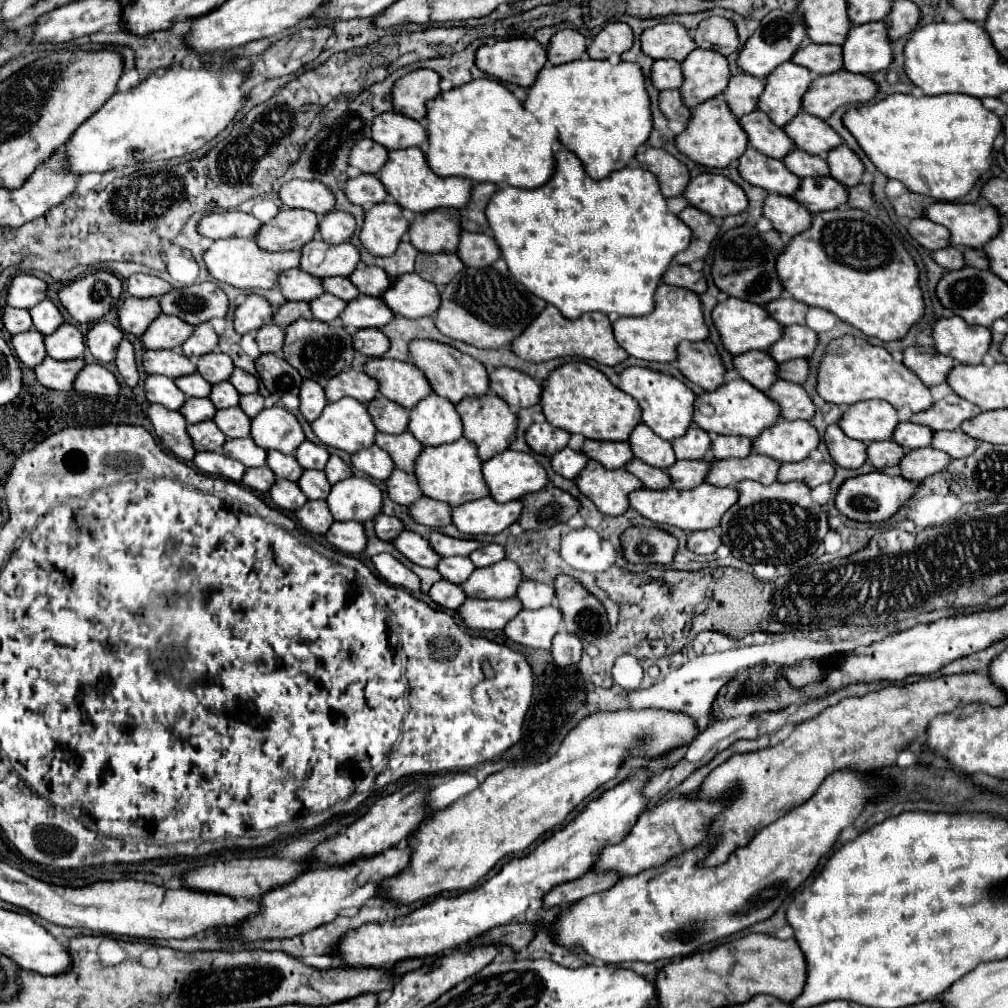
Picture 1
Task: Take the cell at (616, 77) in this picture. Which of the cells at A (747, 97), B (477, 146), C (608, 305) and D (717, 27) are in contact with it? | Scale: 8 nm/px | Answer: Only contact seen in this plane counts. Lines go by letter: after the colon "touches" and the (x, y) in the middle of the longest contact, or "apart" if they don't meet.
A: apart
B: touches (540, 122)
C: touches (583, 165)
D: apart

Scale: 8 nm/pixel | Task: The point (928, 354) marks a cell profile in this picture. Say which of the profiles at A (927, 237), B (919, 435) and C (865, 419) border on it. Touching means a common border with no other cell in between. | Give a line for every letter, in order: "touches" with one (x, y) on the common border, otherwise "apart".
A: apart
B: apart
C: apart

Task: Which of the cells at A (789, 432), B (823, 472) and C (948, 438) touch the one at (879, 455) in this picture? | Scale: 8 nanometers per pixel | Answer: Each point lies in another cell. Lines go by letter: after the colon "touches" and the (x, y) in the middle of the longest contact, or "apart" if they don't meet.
A: apart
B: apart
C: apart

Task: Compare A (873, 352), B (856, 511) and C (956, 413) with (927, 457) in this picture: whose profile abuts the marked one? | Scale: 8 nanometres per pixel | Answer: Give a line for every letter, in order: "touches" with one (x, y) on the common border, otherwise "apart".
A: apart
B: touches (907, 479)
C: apart

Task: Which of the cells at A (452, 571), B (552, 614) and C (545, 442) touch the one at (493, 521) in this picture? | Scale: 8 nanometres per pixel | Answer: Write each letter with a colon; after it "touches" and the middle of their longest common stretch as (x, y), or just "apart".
A: apart
B: apart
C: apart

